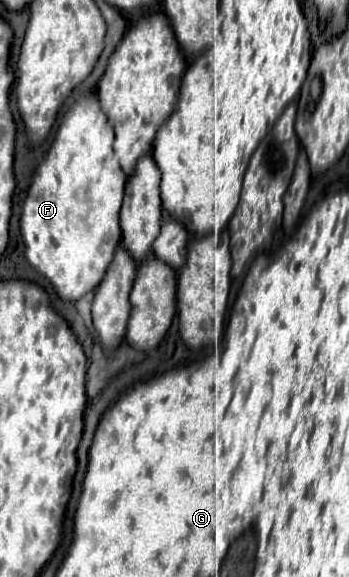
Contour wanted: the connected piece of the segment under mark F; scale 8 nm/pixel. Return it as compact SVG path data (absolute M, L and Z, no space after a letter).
M90 93L88 97L78 99L62 117L56 139L46 153L46 159L38 165L26 201L22 205L20 231L26 243L26 259L40 275L44 275L52 283L56 295L62 301L74 303L102 281L122 239L118 213L124 197L126 175L122 173L118 159L114 157L112 141L114 131L110 121L106 119L106 113L100 107L98 95Z

